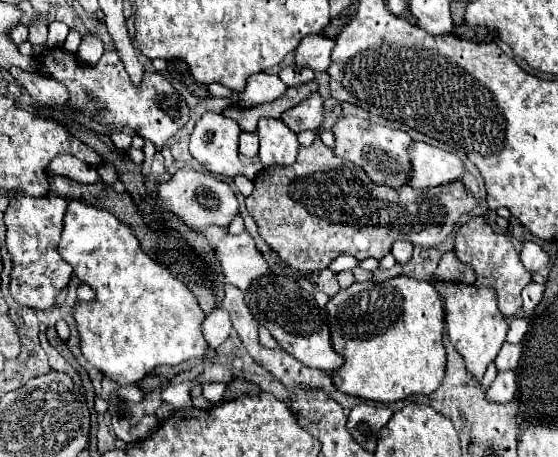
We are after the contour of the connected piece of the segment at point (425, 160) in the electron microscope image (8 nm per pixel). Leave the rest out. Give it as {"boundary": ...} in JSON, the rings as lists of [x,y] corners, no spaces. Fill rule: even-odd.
{"boundary":[[[413,143],[413,147],[409,147],[409,155],[413,163],[413,175],[409,185],[413,185],[415,189],[447,185],[463,179],[465,175],[463,161],[457,155],[447,153],[439,147],[427,143]]]}

